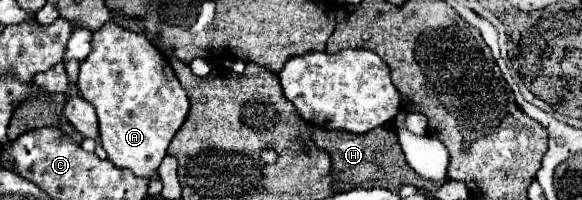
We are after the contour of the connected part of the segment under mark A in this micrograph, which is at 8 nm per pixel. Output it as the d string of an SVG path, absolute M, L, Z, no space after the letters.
M109 20L101 30L93 34L91 52L81 62L77 86L79 86L79 94L87 102L91 102L97 112L99 140L107 152L107 158L117 168L129 168L135 176L149 178L151 172L159 168L173 136L183 126L189 112L187 92L181 88L169 60L143 34L129 32L123 26Z

